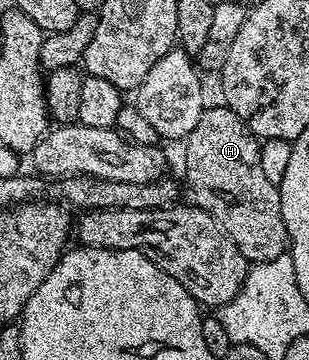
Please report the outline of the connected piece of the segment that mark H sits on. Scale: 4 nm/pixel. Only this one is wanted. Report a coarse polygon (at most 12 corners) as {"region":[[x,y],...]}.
{"region":[[218,103],[184,138],[193,204],[247,262],[287,252],[259,138]]}

